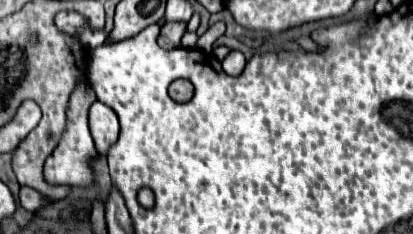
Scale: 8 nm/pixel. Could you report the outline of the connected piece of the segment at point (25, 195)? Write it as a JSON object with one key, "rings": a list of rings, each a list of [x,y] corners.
{"rings":[[[20,186],[20,206],[24,210],[38,212],[42,208],[42,204],[44,204],[44,200],[36,190],[32,190],[30,186]]]}

